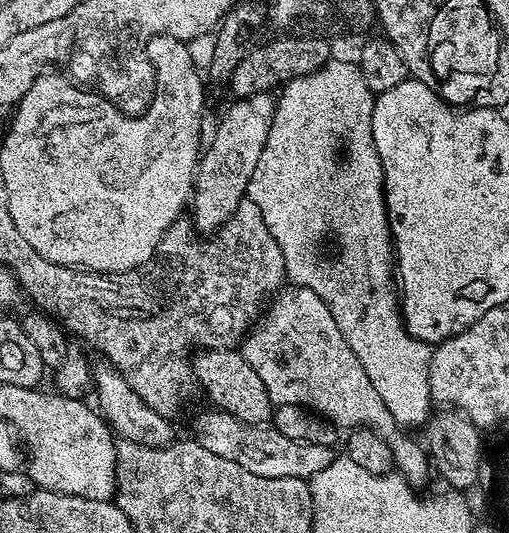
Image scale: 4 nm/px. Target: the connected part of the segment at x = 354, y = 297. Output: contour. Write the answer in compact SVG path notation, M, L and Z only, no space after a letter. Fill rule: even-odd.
M330 60L319 71L315 71L311 75L291 80L282 87L281 93L283 95L278 95L275 103L275 115L271 121L269 136L265 140L265 148L261 152L261 160L257 160L257 168L253 168L253 176L247 185L247 198L253 204L257 204L257 208L261 208L261 216L265 216L265 224L269 227L273 240L277 240L277 244L285 256L287 282L291 286L309 288L309 292L317 292L323 295L329 312L333 312L333 320L337 320L349 348L353 348L353 352L357 352L357 360L361 360L365 373L369 375L369 380L373 380L373 388L377 388L381 400L385 400L385 408L389 408L395 423L401 428L412 428L411 426L419 425L419 427L422 427L433 413L431 385L429 384L433 350L428 343L418 342L403 325L401 294L397 289L395 244L391 241L387 201L383 191L383 165L381 164L381 156L377 152L377 144L373 144L373 132L371 131L371 117L373 116L376 95L372 94L369 84L365 84L365 76L354 61L337 62L337 60ZM339 146L343 146L343 155L340 156L338 162L335 159L335 153L338 152ZM323 241L332 242L335 245L335 255L319 254L319 245Z

